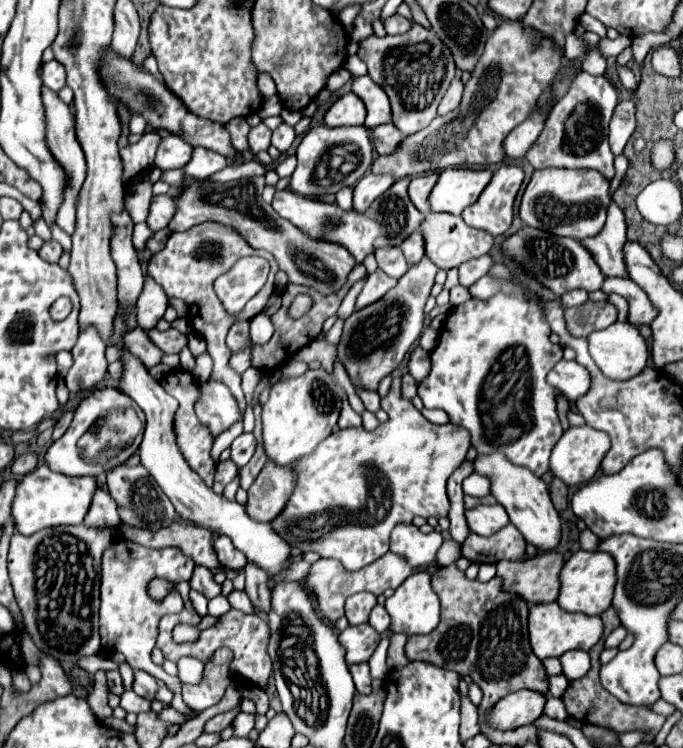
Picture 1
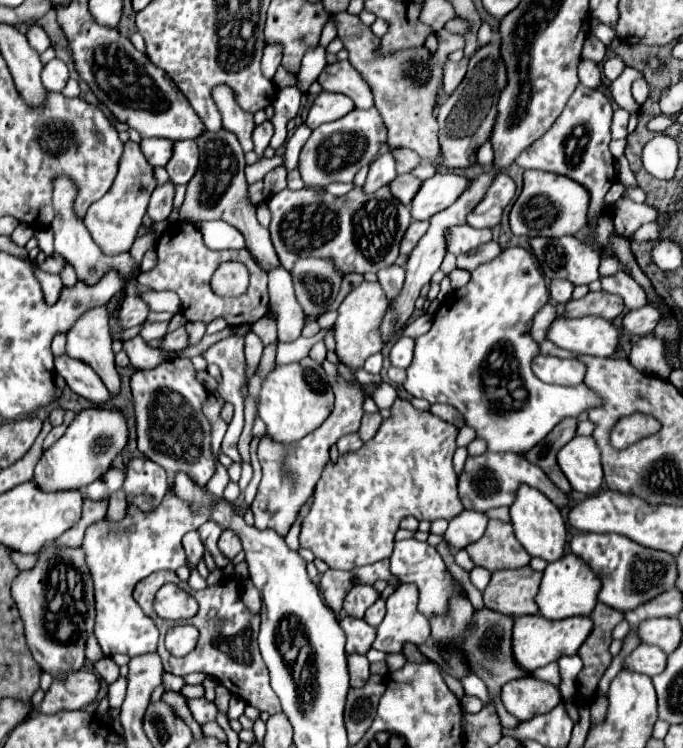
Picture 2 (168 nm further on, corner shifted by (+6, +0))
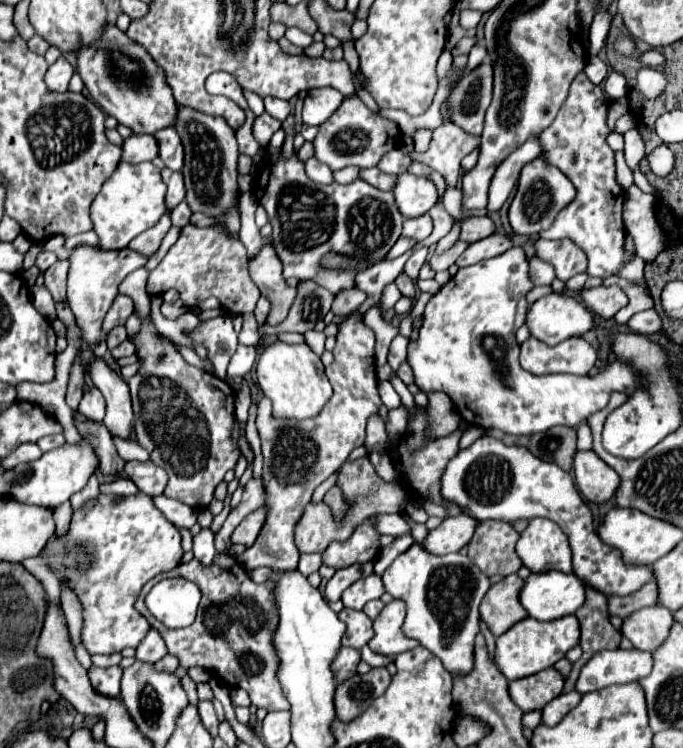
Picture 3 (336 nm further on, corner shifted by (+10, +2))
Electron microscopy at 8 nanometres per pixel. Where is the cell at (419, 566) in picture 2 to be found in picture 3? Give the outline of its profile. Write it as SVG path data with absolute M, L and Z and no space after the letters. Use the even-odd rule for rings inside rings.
M414 544L386 568L382 580L386 592L406 604L404 634L440 658L452 676L470 674L474 670L474 638L480 632L478 606L490 588L490 578L464 554L432 556Z

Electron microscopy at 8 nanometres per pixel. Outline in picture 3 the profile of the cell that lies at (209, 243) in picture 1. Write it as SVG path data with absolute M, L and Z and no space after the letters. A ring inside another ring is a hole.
M188 224L182 228L178 242L150 272L146 290L150 296L160 296L170 288L176 288L180 292L180 298L188 308L194 308L194 304L198 306L208 296L216 296L222 308L232 314L254 312L260 298L258 286L248 274L248 256L244 244L238 238L228 236L222 226L198 228L194 224Z

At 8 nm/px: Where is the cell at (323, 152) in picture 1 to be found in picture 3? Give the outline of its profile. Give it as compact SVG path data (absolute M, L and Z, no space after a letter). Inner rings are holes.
M358 96L344 98L340 108L320 126L320 132L314 140L316 158L324 164L328 164L332 170L340 170L346 166L358 166L358 168L372 168L380 162L380 158L402 146L400 128L396 122L380 118L372 110L368 110Z

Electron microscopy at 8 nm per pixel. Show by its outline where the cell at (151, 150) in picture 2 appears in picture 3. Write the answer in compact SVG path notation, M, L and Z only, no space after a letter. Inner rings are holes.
M132 134L122 142L122 162L130 164L140 164L140 162L150 162L158 156L156 140L150 134Z

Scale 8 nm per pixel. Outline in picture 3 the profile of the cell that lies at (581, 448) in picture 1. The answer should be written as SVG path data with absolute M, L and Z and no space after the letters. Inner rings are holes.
M576 452L574 482L580 494L594 504L608 502L620 488L620 476L594 452Z

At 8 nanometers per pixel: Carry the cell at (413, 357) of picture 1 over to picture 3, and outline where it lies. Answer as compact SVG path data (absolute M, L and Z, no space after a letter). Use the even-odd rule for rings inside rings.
M398 334L394 340L392 340L392 346L390 346L390 354L388 354L388 362L394 370L398 370L398 366L408 358L408 338L404 338L402 334Z

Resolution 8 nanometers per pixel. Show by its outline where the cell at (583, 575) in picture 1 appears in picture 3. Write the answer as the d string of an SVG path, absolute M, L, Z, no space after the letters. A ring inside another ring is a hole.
M550 570L546 574L530 574L520 590L520 604L524 606L528 616L544 622L574 614L582 606L584 598L584 584L580 582L580 578L576 574L562 574L558 570Z

